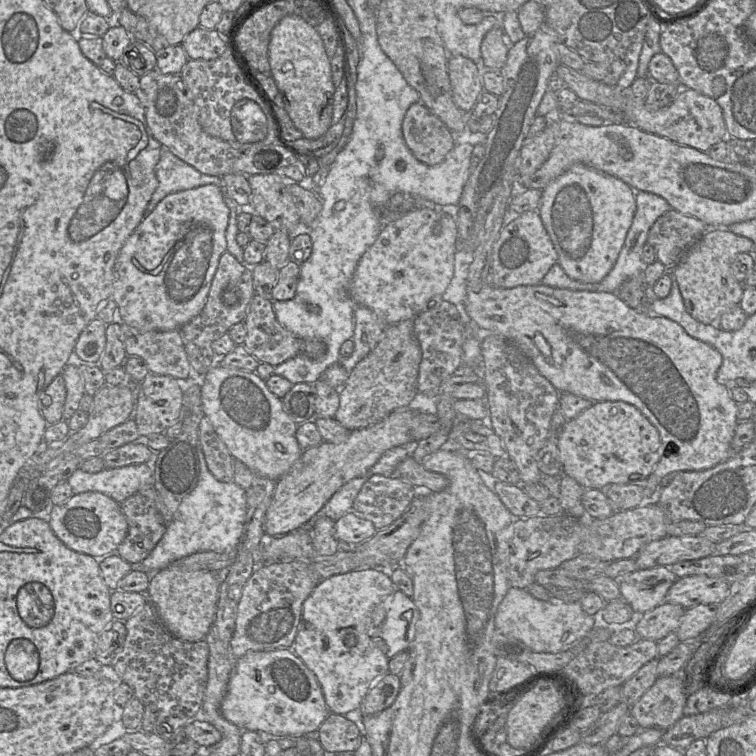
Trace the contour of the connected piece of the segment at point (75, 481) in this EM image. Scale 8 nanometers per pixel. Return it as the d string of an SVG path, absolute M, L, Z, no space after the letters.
M140 463L88 473L80 468L67 479L74 495L101 492L121 503L144 486L154 483L151 463Z

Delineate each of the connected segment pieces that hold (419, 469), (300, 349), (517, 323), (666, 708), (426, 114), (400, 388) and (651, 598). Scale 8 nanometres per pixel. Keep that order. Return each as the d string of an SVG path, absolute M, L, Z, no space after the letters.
M411 456L398 464L392 476L414 486L416 495L422 492L439 492L449 485L449 479L445 475L427 470L422 463Z
M255 295L243 322L246 326L246 337L243 345L260 363L277 366L299 354L306 355L311 359L317 359L323 357L326 353L325 343L319 340L300 339L281 325L276 318L274 301L271 298Z
M542 283L531 286L517 286L514 288L497 288L484 284L476 293L468 293L465 309L475 321L478 328L484 332L501 336L515 344L534 364L539 373L544 376L560 393L574 394L591 400L624 401L634 405L658 430L661 439L661 456L653 473L639 482L644 489L644 501L641 504L650 504L658 491L659 480L672 472L701 471L710 469L728 460L733 454L732 439L738 424L738 405L730 394L730 388L717 380L717 371L722 364L721 353L711 345L690 336L677 322L649 312L635 310L623 302L614 292L598 292L586 290L570 290L555 288Z
M682 670L682 672L659 677L652 687L631 706L630 715L638 721L642 729L655 727L665 731L684 716L687 698Z
M421 101L408 108L402 122L402 133L412 154L430 166L443 162L456 145L452 131Z
M415 317L386 326L375 348L350 372L339 390L335 419L349 432L374 425L398 408L408 407L418 393L417 377L422 352L414 335Z
M667 566L636 570L619 580L620 595L636 614L644 614L665 602L669 589L677 579L676 575Z

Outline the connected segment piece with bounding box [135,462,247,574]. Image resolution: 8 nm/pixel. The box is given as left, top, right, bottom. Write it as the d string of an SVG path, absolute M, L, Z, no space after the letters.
M201 462L200 476L196 487L182 500L172 521L168 523L165 533L153 550L135 567L152 574L191 554L206 551L235 553L243 535L246 512L245 491L233 481L218 481L208 470L206 462Z

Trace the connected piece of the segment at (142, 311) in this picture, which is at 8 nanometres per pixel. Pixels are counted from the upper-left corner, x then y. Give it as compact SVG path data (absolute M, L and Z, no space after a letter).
M207 184L189 190L174 192L165 196L156 205L152 213L147 214L140 222L120 250L114 267L114 283L111 298L117 304L117 320L119 322L140 331L170 331L179 329L202 311L208 298L211 283L219 264L219 259L222 254L227 251L226 229L228 226L230 208L225 203L224 197L225 194L222 187L217 184Z

